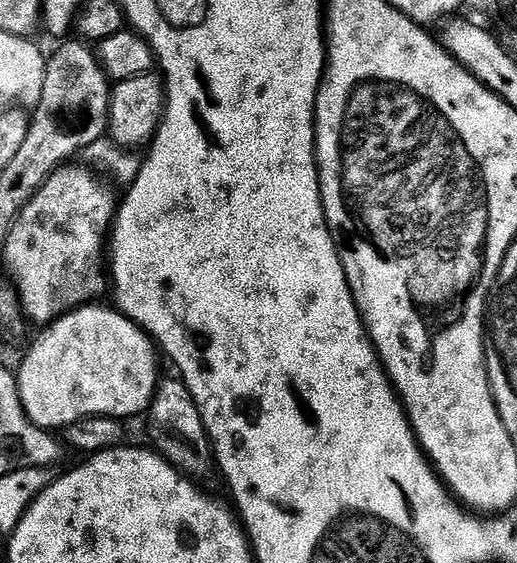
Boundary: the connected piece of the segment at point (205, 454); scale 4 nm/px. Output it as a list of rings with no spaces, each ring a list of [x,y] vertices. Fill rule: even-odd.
[[[165,377],[158,382],[157,395],[147,412],[148,419],[149,435],[154,443],[152,446],[174,469],[194,481],[201,481],[209,470],[214,470],[215,455],[211,450],[209,434],[203,425],[203,417],[187,385],[180,378]]]

